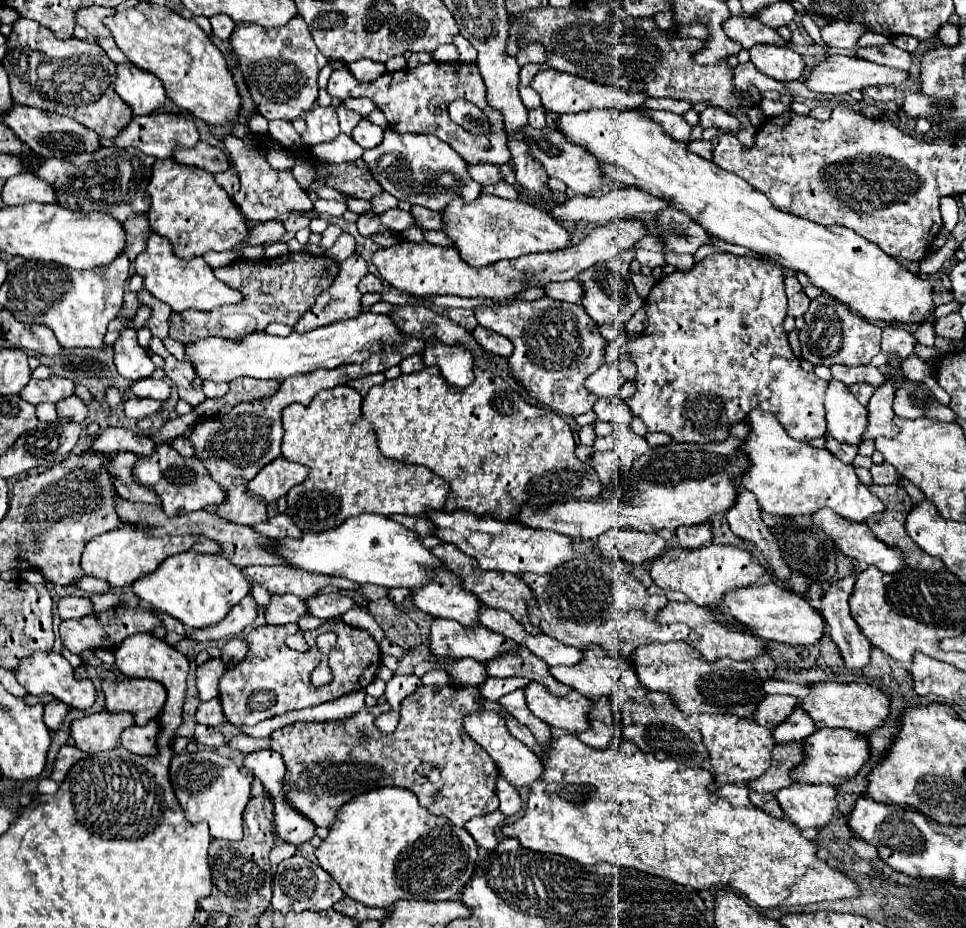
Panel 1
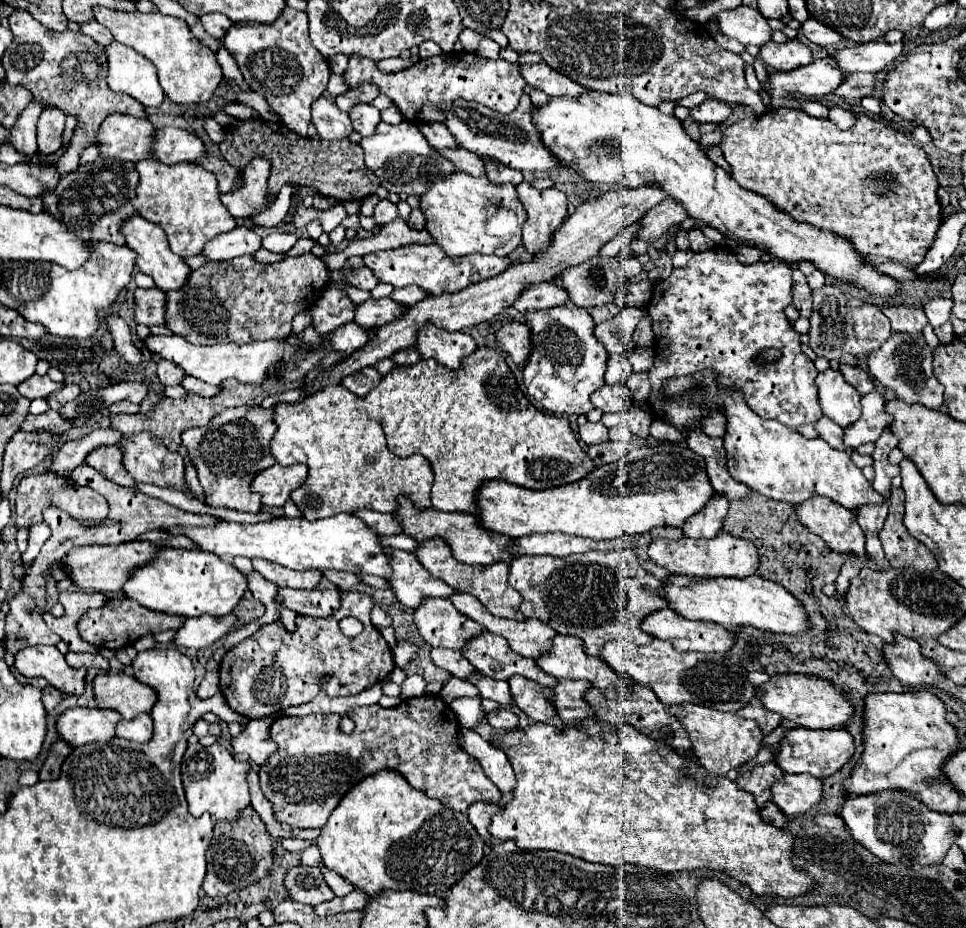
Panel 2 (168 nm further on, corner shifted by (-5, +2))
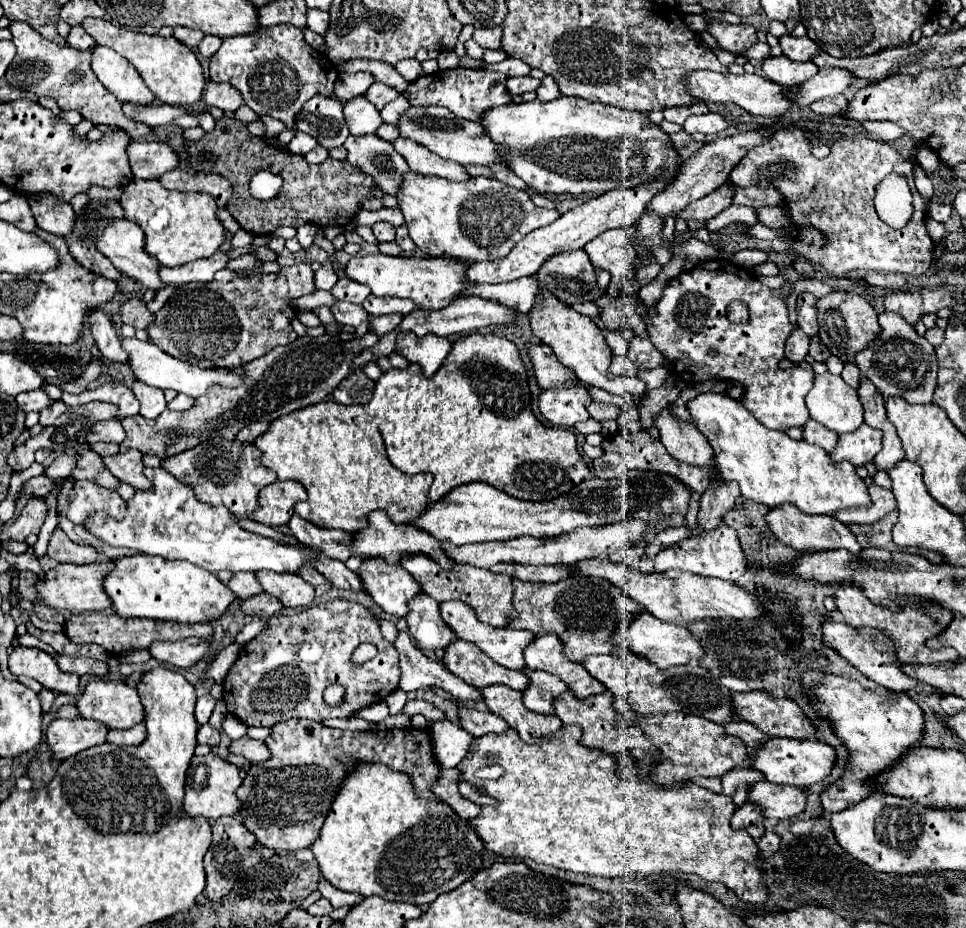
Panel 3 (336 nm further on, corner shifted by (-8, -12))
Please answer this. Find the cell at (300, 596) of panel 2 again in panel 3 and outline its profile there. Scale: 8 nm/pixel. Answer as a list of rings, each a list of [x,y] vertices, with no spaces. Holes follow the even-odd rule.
[[[260,594],[260,596],[252,596],[248,600],[242,602],[242,610],[248,614],[248,616],[260,616],[260,618],[270,618],[278,612],[284,610],[282,602],[276,600],[274,596],[270,594]]]

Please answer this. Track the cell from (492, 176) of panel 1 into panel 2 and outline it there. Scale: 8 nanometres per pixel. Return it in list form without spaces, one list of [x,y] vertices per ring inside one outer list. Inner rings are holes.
[[[445,148],[445,150],[437,150],[443,158],[447,158],[449,162],[455,164],[457,170],[463,170],[471,176],[483,176],[485,170],[483,170],[483,160],[469,152],[469,150],[463,150],[463,148]]]

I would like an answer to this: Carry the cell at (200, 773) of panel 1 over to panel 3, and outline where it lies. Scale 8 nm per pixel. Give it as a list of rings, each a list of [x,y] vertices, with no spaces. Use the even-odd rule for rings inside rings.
[[[206,754],[206,756],[194,756],[190,762],[190,768],[186,772],[186,796],[184,796],[184,812],[190,818],[198,818],[204,816],[208,822],[218,820],[220,816],[234,816],[240,812],[242,802],[236,796],[236,790],[240,788],[242,778],[240,778],[240,770],[230,764],[224,762],[220,756],[216,754]]]

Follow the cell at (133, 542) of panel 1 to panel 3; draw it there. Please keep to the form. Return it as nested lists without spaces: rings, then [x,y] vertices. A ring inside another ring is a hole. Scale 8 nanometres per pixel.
[[[112,560],[106,562],[96,562],[88,566],[78,566],[78,564],[58,564],[56,568],[46,572],[46,580],[38,584],[38,594],[40,602],[50,608],[60,608],[60,610],[72,610],[72,612],[104,612],[112,608],[112,600],[108,598],[104,590],[104,580],[106,574],[114,568]]]

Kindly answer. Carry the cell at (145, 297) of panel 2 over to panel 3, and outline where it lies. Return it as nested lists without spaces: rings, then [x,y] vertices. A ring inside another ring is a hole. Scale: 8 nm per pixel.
[[[140,298],[126,300],[120,308],[120,314],[122,314],[122,322],[134,328],[148,328],[156,320],[156,316],[146,308],[146,304]]]

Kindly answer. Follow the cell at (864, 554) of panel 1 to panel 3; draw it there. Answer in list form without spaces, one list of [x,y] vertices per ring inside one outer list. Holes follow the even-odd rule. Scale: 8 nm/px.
[[[784,504],[784,508],[772,508],[768,512],[768,524],[772,528],[772,532],[776,534],[776,538],[800,552],[824,552],[824,550],[848,550],[850,554],[858,556],[860,554],[860,546],[854,538],[854,534],[850,532],[850,528],[846,524],[842,524],[840,520],[836,520],[834,516],[824,516],[824,514],[804,514],[800,512],[794,504]]]

